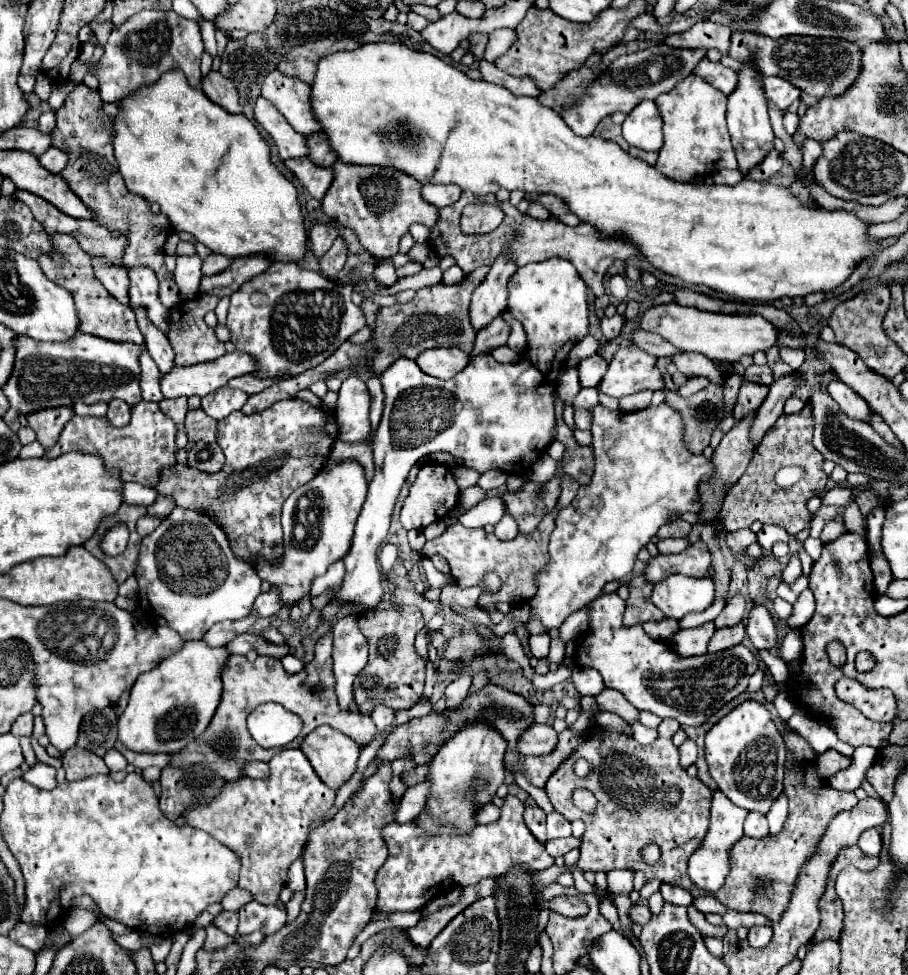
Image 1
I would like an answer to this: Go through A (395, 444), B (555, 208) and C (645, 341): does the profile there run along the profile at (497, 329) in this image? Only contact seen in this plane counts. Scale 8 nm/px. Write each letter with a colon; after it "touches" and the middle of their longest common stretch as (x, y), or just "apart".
A: touches (478, 355)
B: apart
C: apart

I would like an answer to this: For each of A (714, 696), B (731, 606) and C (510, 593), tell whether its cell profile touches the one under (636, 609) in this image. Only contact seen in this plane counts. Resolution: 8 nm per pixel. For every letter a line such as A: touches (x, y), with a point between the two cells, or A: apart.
A: touches (622, 618)
B: apart
C: apart

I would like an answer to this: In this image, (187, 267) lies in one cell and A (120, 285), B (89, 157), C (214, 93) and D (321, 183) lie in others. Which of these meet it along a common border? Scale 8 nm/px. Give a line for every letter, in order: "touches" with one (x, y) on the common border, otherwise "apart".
A: apart
B: touches (176, 284)
C: apart
D: apart

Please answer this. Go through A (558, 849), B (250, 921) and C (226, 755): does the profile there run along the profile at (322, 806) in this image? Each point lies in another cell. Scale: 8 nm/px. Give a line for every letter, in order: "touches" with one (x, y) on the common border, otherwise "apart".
A: apart
B: touches (264, 903)
C: touches (233, 779)

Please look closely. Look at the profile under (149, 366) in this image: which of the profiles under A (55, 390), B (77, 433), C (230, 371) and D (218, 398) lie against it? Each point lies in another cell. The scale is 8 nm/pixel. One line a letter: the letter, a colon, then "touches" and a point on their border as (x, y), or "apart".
A: touches (139, 375)
B: touches (150, 401)
C: touches (159, 387)
D: apart

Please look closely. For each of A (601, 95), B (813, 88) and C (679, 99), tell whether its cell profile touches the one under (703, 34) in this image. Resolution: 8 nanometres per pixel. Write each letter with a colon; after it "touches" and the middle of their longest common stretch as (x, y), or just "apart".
A: touches (684, 47)
B: touches (729, 43)
C: apart

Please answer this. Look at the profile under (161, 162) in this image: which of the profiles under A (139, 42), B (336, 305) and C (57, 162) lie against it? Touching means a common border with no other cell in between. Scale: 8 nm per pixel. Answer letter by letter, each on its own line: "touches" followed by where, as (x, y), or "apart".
A: touches (158, 79)
B: touches (285, 261)
C: apart

